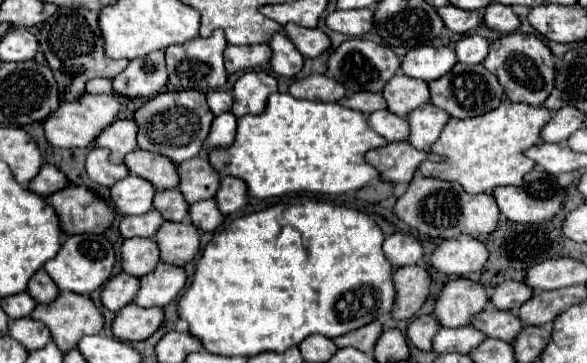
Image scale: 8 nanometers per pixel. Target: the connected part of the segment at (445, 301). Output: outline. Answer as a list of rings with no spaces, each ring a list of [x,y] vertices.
[[[454,279],[444,285],[436,299],[434,317],[444,327],[470,325],[470,319],[490,303],[486,287],[470,279]]]

